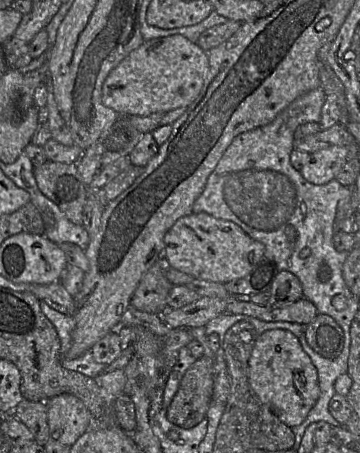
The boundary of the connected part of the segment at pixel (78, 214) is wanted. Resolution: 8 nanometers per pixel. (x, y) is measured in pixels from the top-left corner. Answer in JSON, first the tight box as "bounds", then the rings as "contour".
{"bounds":[34,160,90,225],"contour":[[[47,160],[34,167],[34,176],[40,191],[56,203],[72,223],[83,225],[83,211],[90,189],[78,172],[77,163]]]}

